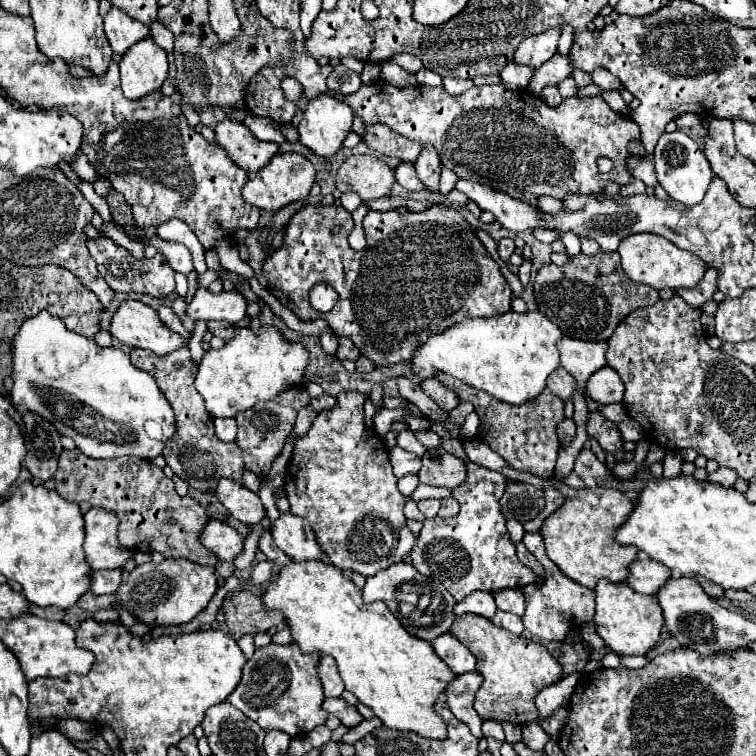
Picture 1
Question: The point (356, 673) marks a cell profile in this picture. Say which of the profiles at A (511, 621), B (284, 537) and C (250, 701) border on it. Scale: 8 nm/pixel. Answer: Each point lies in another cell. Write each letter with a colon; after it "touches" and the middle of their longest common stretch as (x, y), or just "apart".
A: apart
B: touches (310, 560)
C: touches (305, 652)

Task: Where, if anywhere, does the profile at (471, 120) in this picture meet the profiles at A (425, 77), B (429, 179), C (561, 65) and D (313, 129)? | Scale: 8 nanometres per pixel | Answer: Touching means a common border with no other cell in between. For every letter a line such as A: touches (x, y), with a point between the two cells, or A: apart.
A: touches (429, 86)
B: touches (436, 152)
C: touches (532, 92)
D: touches (348, 105)

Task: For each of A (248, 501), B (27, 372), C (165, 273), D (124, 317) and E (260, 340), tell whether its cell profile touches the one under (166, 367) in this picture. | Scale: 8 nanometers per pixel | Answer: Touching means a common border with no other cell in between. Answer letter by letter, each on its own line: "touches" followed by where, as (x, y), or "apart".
A: touches (226, 478)
B: touches (162, 394)
C: apart
D: touches (156, 352)
E: touches (200, 394)

